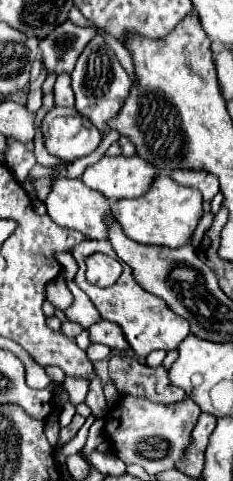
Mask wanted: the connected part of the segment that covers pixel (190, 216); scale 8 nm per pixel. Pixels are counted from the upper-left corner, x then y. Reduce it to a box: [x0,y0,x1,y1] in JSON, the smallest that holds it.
[112,173,204,247]

